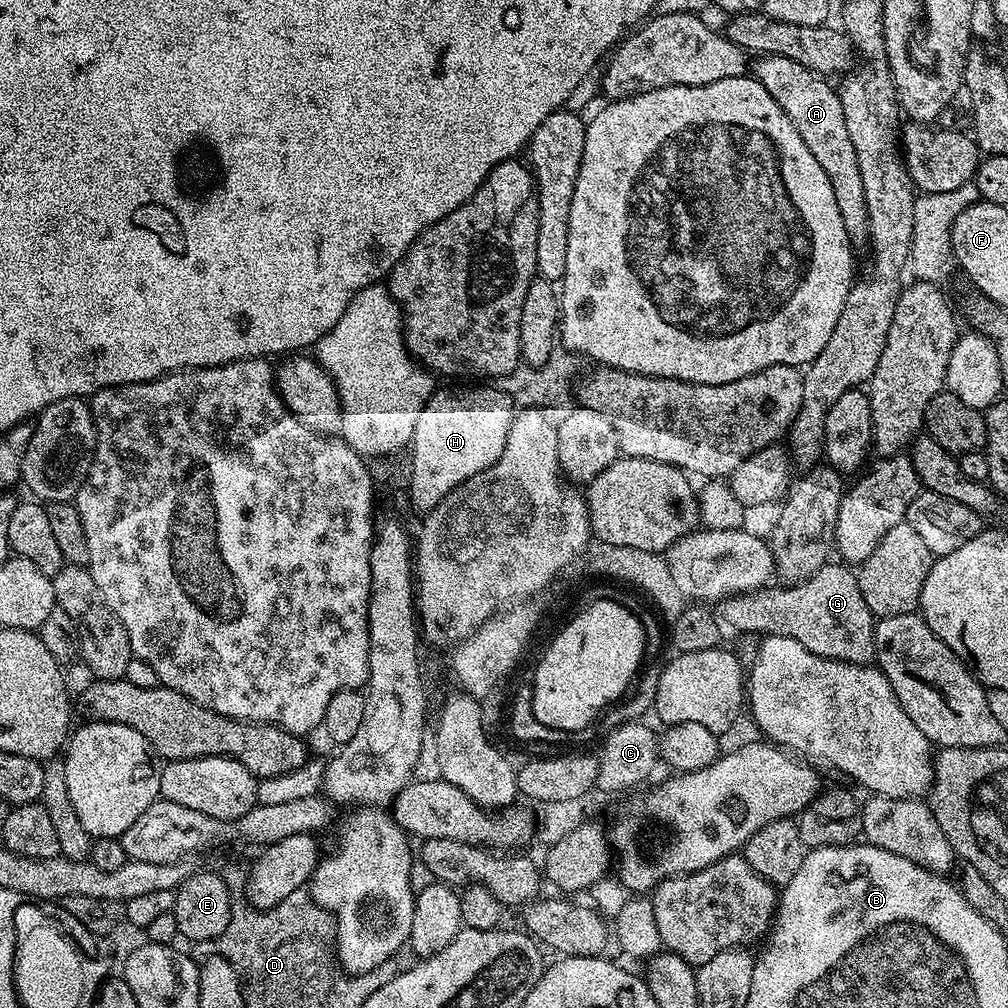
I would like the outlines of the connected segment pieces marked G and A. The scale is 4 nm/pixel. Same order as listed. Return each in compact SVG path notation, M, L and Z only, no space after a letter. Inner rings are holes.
M829 562L820 567L818 574L806 578L806 582L779 586L780 588L772 587L765 586L756 592L739 592L737 596L728 596L719 601L719 619L727 627L729 624L734 631L749 632L750 635L756 636L755 638L766 636L794 638L794 642L802 642L806 650L822 658L851 664L873 663L876 654L876 645L872 643L874 617L870 606L866 606L866 598L862 598L862 590L858 590L856 572L849 565L843 562Z
M761 55L760 60L751 65L751 75L756 77L766 90L770 90L770 98L782 106L786 118L794 122L798 134L802 134L802 142L806 142L806 150L814 154L814 159L822 170L826 170L826 178L830 178L830 190L834 190L834 198L838 202L838 214L842 214L842 226L846 226L846 234L853 245L867 245L868 211L866 210L866 193L862 190L862 173L858 170L858 154L854 154L854 142L850 142L850 134L846 131L846 114L842 114L840 93L831 88L829 81L817 72L812 72L802 62L794 62L794 58Z

